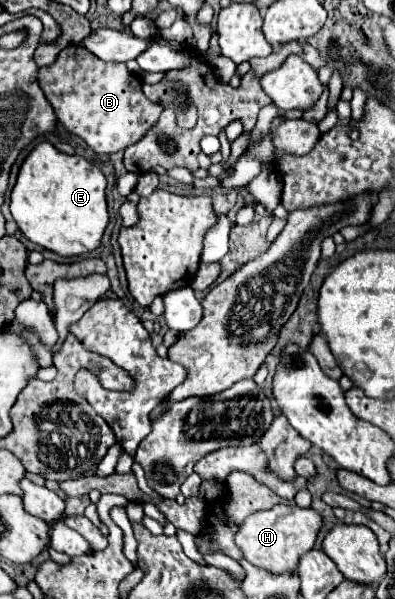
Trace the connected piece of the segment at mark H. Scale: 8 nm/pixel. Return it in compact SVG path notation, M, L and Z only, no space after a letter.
M277 504L269 510L251 514L235 534L235 544L243 552L245 560L249 560L253 566L259 566L271 574L285 574L293 572L299 558L313 548L319 528L321 516L315 510Z

